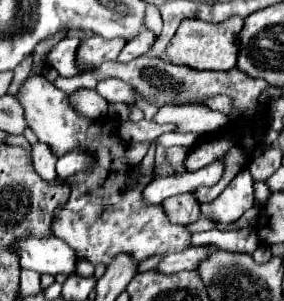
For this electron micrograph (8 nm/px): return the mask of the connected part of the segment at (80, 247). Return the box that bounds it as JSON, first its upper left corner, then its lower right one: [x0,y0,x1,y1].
[19,75,191,267]

